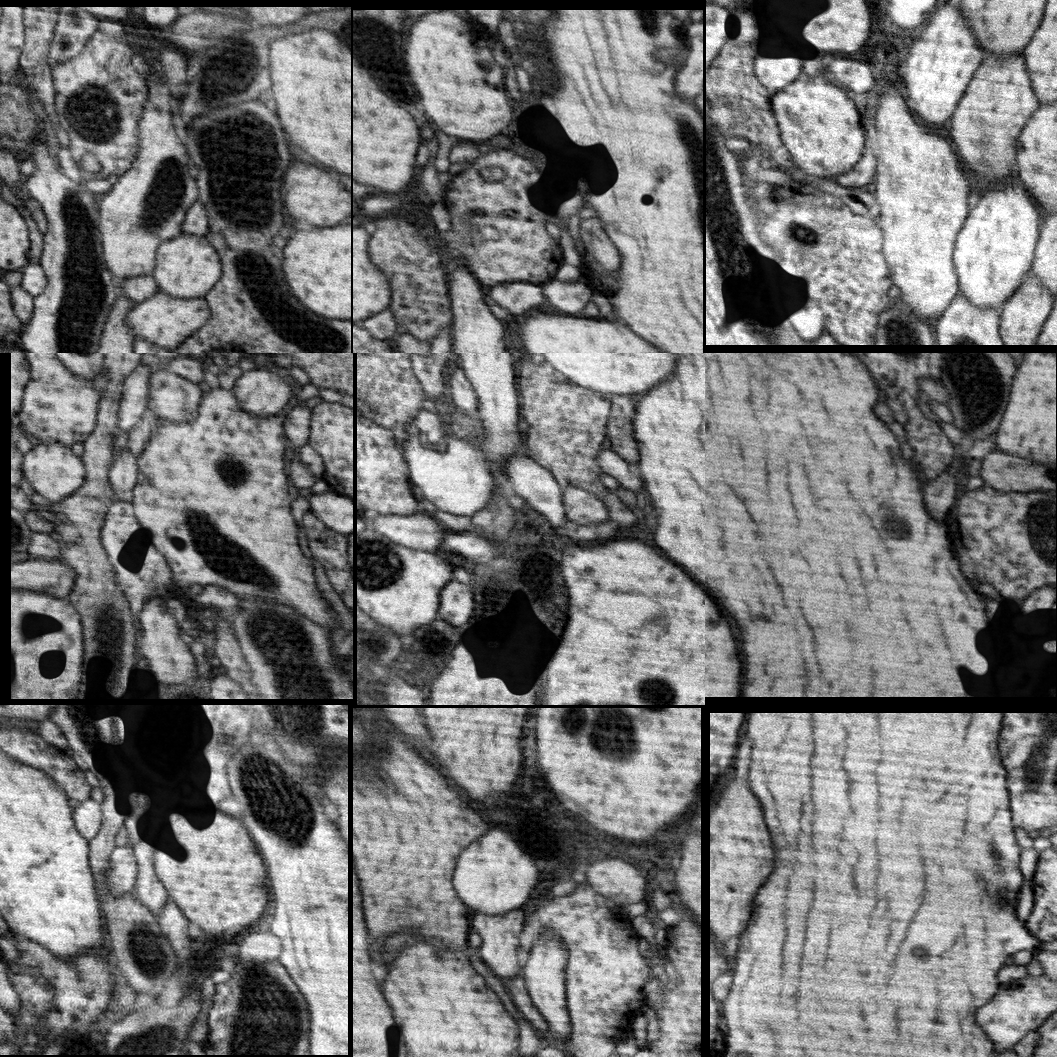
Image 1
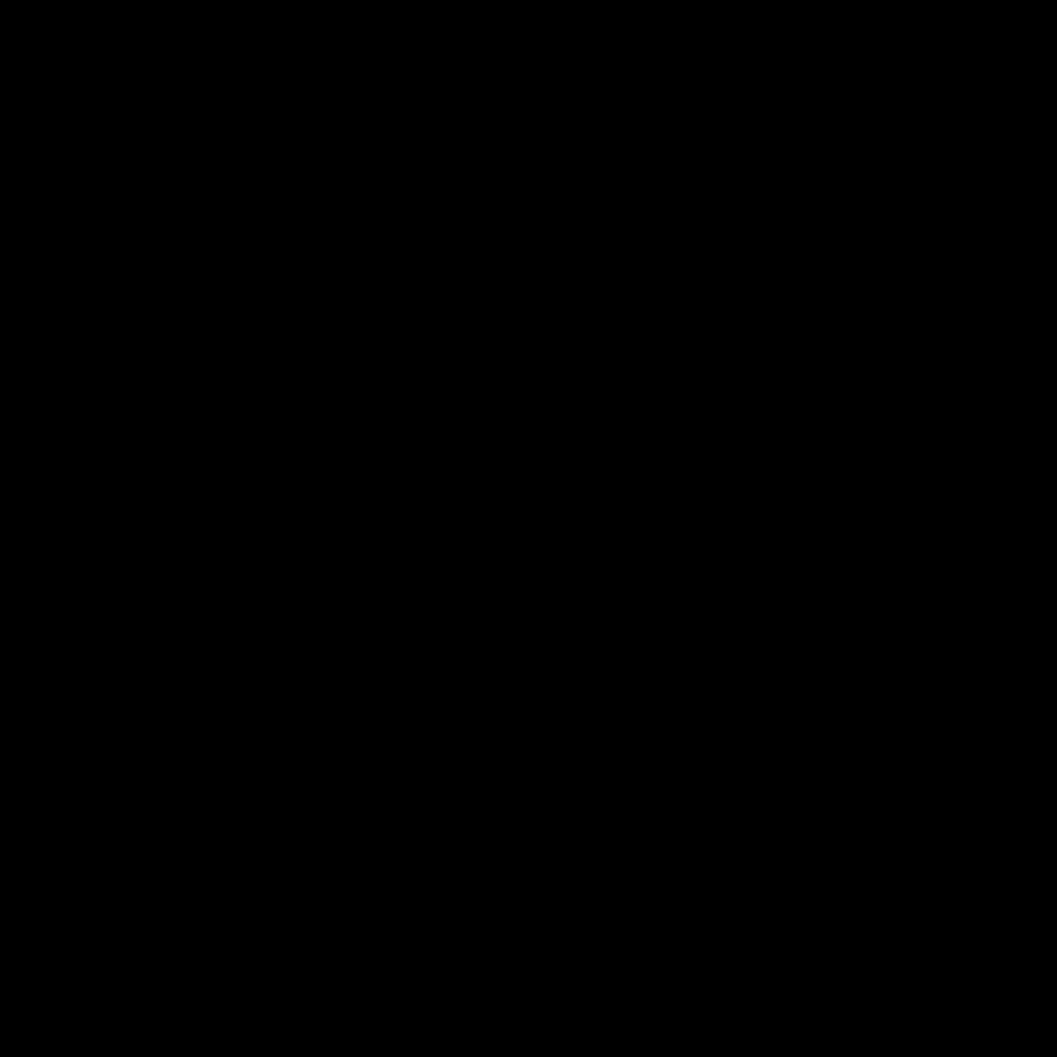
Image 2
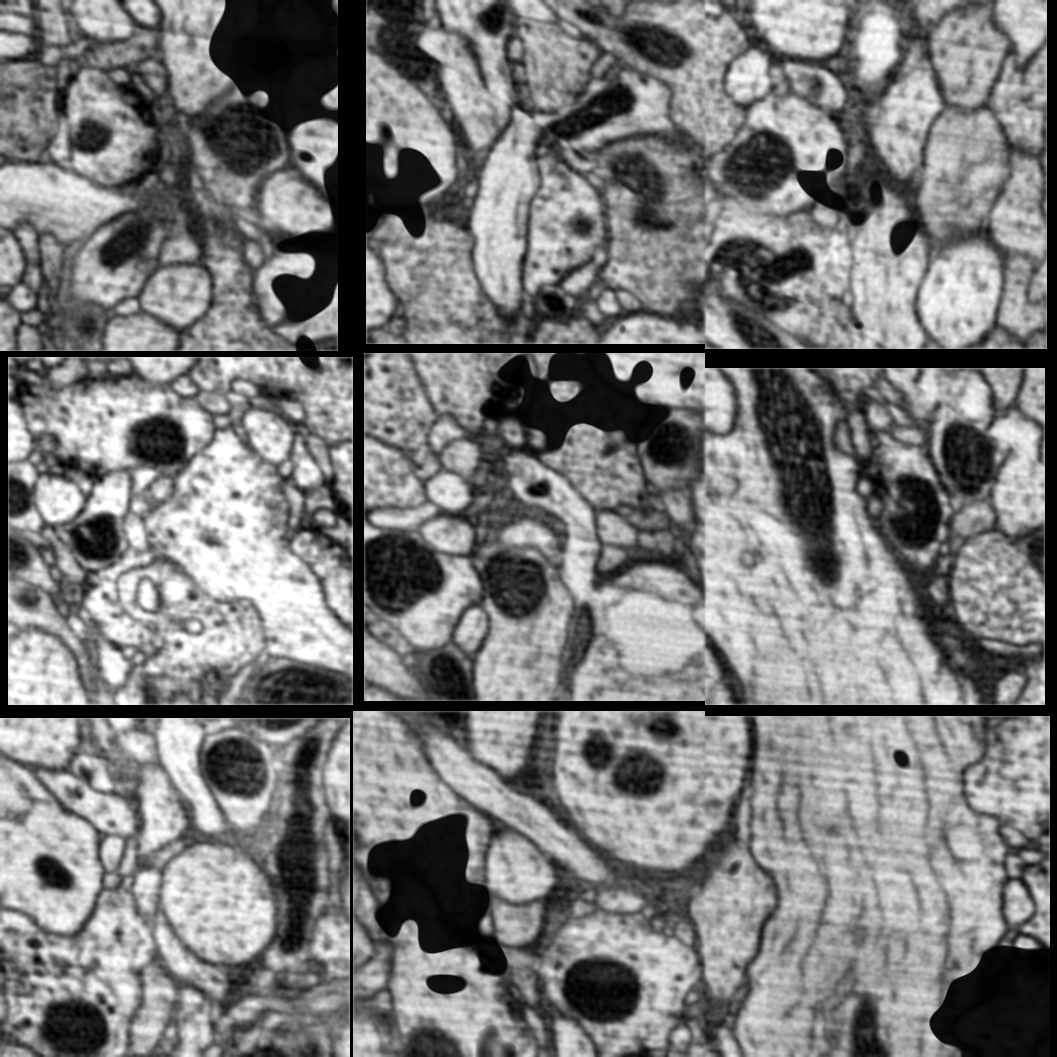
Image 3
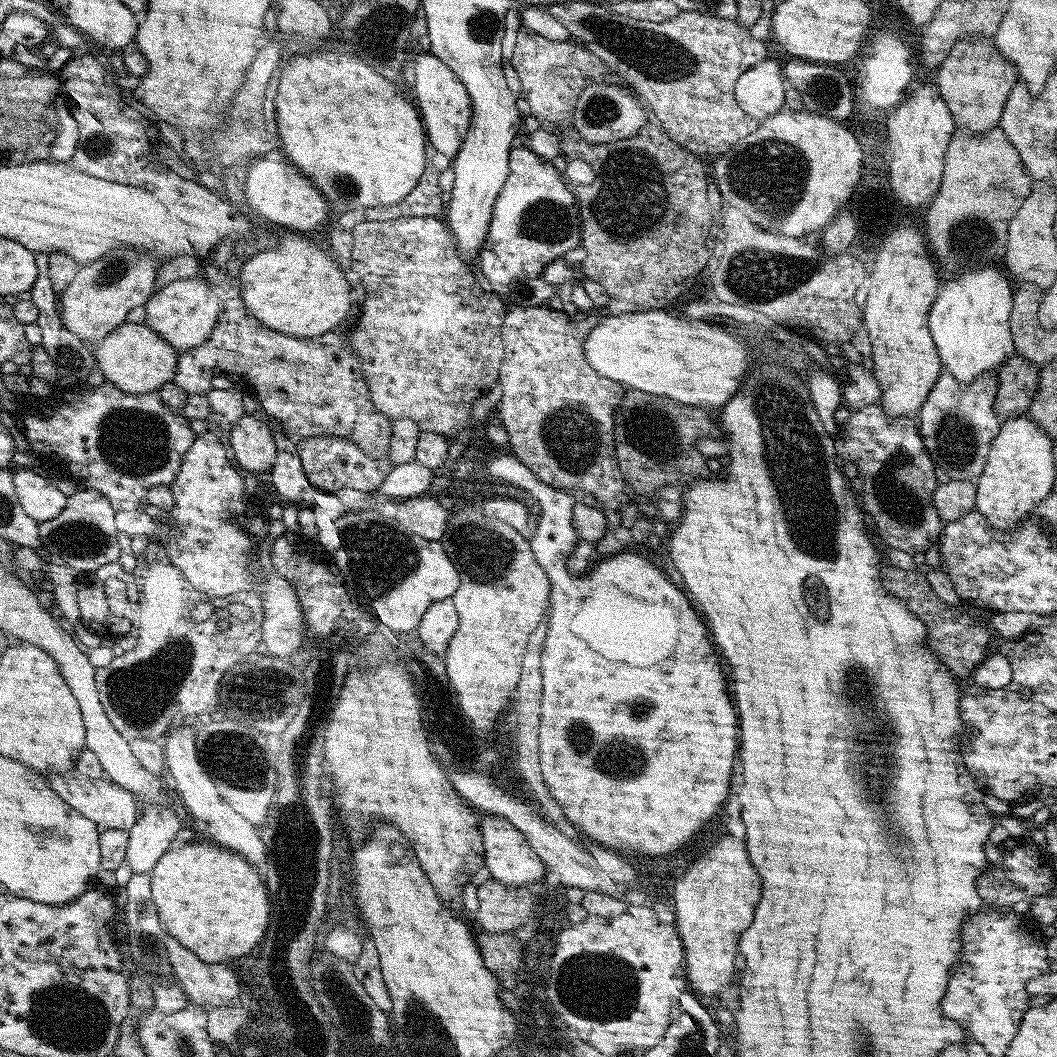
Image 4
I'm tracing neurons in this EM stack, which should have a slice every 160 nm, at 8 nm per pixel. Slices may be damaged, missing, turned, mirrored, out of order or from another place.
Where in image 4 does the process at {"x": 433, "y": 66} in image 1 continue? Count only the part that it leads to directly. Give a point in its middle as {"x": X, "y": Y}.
{"x": 447, "y": 106}

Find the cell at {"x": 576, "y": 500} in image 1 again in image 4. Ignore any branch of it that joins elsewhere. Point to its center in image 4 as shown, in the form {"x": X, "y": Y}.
{"x": 590, "y": 524}

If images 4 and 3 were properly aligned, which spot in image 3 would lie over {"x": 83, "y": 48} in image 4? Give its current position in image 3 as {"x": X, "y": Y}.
{"x": 88, "y": 66}

